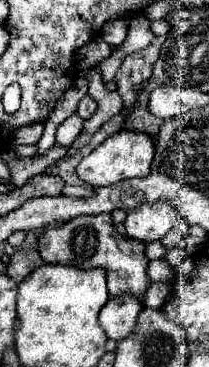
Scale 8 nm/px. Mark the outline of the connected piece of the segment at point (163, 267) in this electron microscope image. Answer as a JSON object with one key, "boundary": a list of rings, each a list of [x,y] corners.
{"boundary":[[[157,259],[157,261],[149,261],[149,271],[147,275],[153,279],[153,281],[165,281],[171,273],[171,265],[165,261],[165,259]]]}

